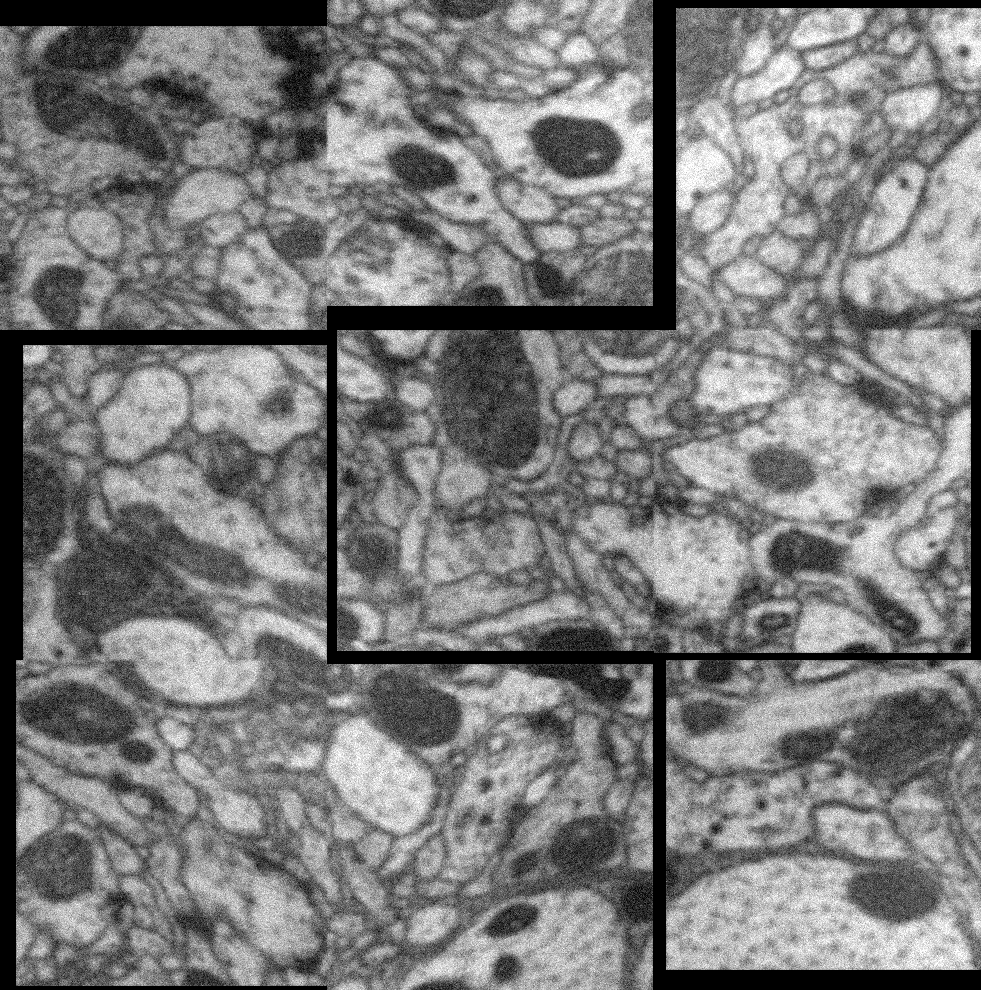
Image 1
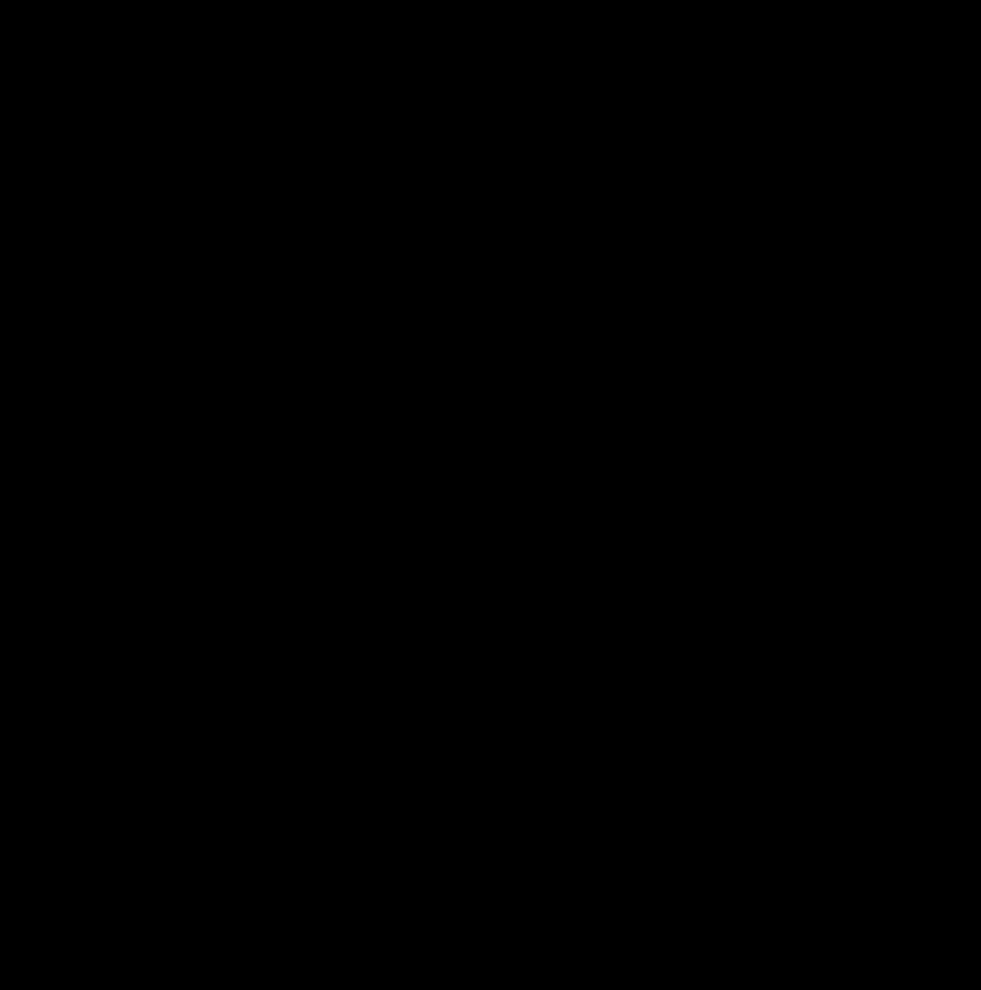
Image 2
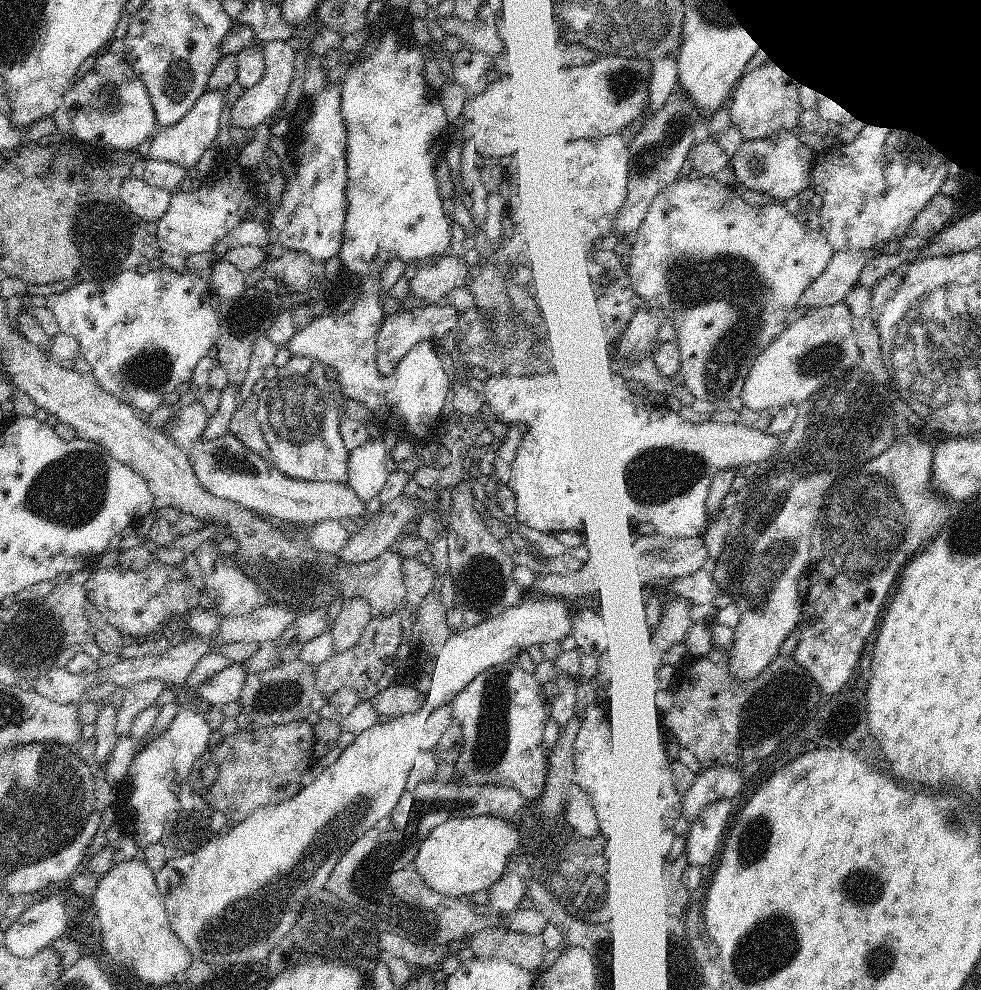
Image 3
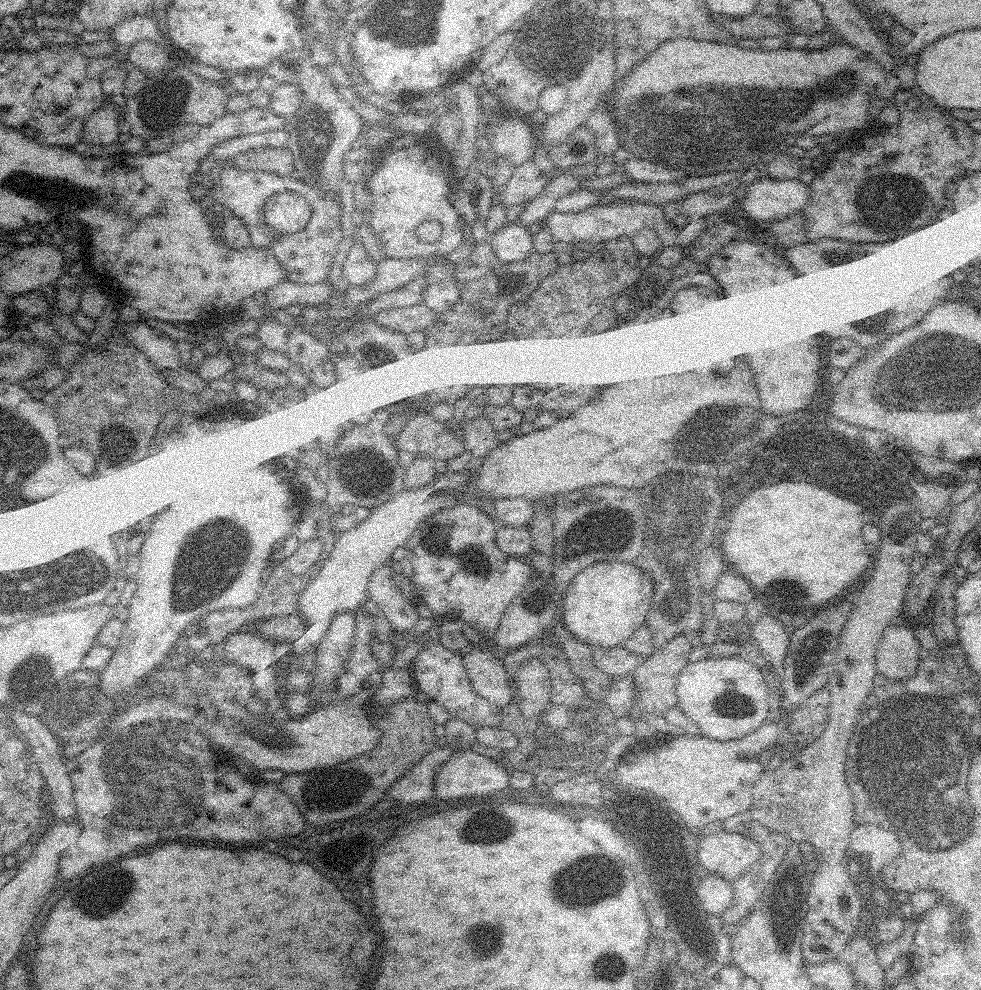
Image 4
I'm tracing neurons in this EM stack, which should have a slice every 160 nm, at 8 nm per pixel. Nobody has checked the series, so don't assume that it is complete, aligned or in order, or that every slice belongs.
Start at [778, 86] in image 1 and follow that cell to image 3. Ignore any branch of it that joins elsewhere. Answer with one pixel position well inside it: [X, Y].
[183, 144]

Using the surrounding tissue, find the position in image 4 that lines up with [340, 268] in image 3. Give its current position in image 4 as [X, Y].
[85, 161]

